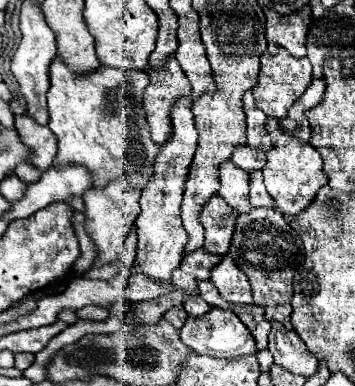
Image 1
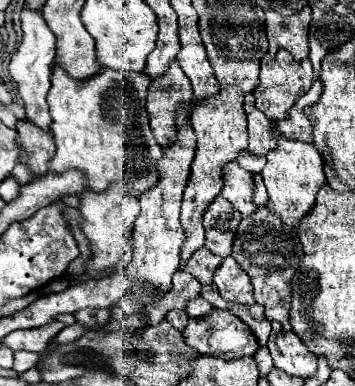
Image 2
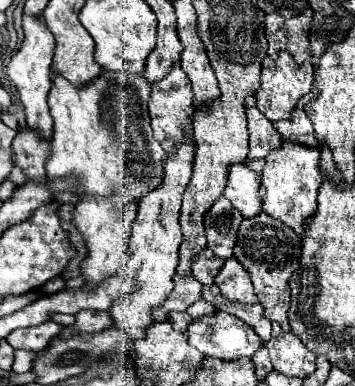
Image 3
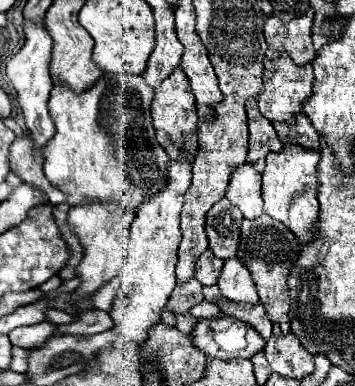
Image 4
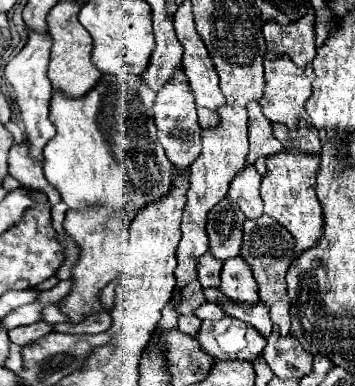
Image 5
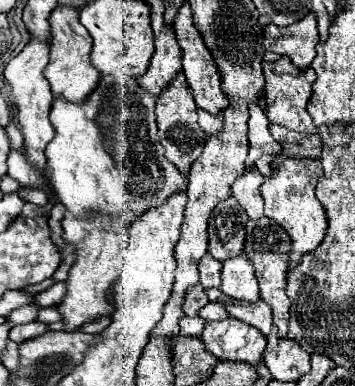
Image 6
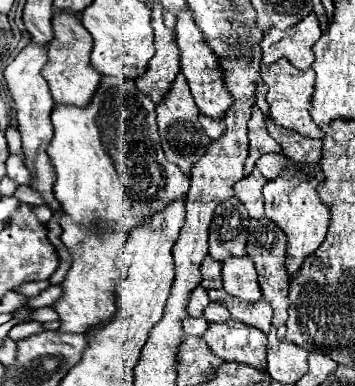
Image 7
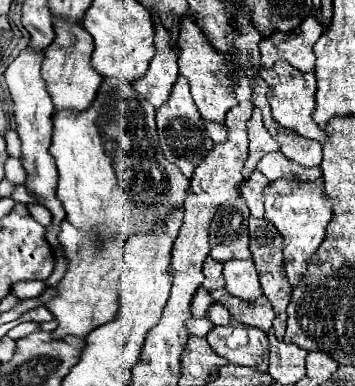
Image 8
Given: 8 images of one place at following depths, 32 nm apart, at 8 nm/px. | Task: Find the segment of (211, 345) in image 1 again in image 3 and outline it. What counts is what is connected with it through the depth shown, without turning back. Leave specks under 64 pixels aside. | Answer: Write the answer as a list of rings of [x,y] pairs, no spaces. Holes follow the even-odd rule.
[[[226,312],[194,320],[188,328],[188,342],[204,356],[220,360],[252,358],[262,346],[262,340],[252,328],[248,328],[248,324]]]

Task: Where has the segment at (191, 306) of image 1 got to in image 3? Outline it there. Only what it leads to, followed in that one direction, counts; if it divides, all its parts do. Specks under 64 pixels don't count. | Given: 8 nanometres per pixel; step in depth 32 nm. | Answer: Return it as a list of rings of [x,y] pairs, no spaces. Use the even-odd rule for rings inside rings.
[[[198,300],[192,308],[188,308],[188,314],[194,318],[194,320],[198,320],[198,318],[202,318],[202,316],[210,316],[210,314],[214,314],[216,312],[216,306],[212,306],[210,302],[206,302],[206,300]]]

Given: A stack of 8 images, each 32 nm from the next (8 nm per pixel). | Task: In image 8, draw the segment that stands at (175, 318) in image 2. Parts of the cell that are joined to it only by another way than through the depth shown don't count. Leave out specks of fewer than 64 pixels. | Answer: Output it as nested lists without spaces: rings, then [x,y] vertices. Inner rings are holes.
[[[204,318],[204,320],[190,320],[188,322],[188,332],[192,334],[192,336],[206,336],[210,330],[214,328],[214,324],[208,320],[208,318]]]

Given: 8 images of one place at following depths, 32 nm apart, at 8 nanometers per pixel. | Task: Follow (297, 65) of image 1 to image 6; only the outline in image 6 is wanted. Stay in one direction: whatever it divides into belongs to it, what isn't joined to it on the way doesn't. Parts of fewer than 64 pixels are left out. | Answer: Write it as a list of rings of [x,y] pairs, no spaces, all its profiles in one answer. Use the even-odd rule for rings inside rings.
[[[280,58],[276,62],[264,62],[262,64],[262,70],[264,70],[264,80],[266,80],[266,116],[272,124],[280,124],[280,126],[286,126],[290,130],[296,130],[296,132],[302,132],[302,134],[316,134],[320,136],[318,128],[312,124],[312,118],[306,110],[308,106],[308,100],[312,96],[312,84],[316,80],[316,76],[304,76],[304,72],[300,68],[296,68],[288,58]]]

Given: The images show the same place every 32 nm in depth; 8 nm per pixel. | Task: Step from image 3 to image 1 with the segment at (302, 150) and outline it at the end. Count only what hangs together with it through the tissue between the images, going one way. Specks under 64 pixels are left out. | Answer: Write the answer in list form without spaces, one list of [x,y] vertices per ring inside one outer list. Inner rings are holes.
[[[268,118],[268,132],[272,136],[274,148],[266,152],[268,162],[262,170],[264,184],[274,200],[274,210],[278,210],[290,224],[300,212],[304,212],[312,204],[316,192],[326,184],[326,174],[322,170],[320,152],[312,148],[308,142],[290,136],[290,132],[280,130],[276,118]]]

